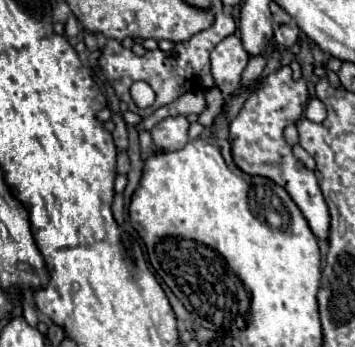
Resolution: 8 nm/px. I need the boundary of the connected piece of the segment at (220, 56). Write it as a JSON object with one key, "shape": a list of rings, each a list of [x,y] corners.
{"shape":[[[236,35],[222,39],[210,53],[210,59],[216,87],[224,93],[224,97],[236,93],[240,89],[240,75],[248,65],[248,53],[244,51],[240,39]]]}

